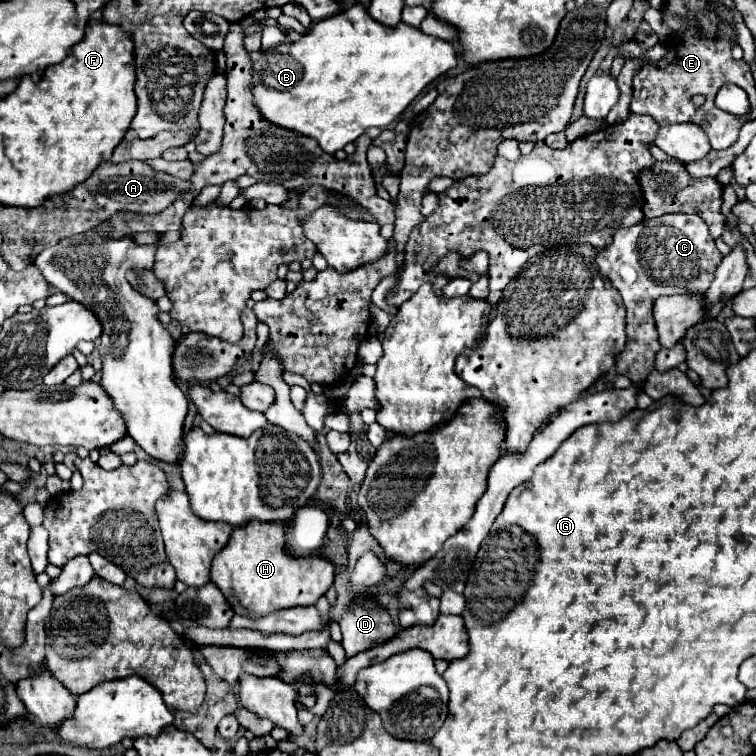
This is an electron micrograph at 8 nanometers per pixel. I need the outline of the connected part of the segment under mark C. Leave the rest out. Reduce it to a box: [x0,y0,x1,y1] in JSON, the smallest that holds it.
[597,213,721,383]

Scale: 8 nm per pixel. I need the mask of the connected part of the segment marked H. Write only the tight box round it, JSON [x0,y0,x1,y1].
[211,519,335,617]

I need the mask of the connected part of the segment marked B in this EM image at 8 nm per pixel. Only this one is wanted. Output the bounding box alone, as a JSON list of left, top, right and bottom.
[251,5,457,155]

